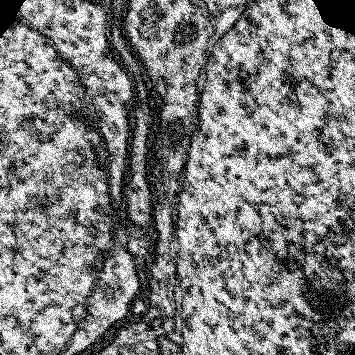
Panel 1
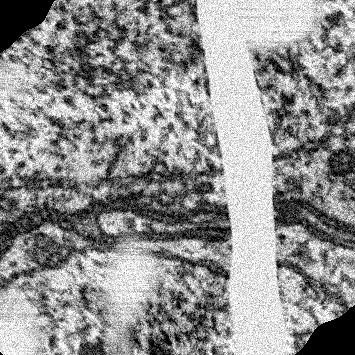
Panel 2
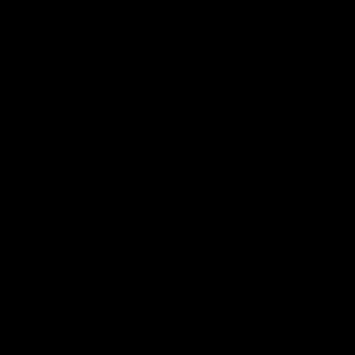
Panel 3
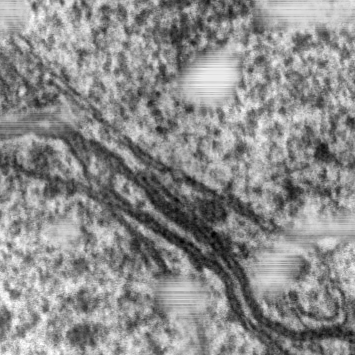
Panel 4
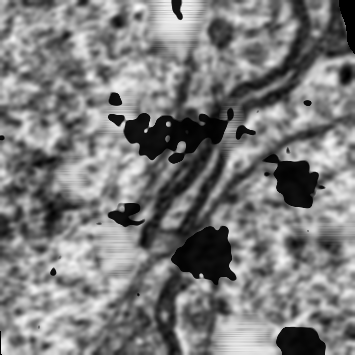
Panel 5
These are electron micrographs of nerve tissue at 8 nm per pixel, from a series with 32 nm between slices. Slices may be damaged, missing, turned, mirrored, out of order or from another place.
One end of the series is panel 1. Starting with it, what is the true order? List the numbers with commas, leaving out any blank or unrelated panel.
1, 4, 5, 2

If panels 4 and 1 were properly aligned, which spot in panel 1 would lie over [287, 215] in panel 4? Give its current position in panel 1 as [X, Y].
[221, 70]

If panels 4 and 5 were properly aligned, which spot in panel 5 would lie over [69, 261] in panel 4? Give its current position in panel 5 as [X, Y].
[257, 261]

